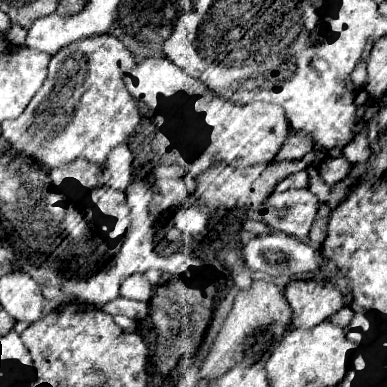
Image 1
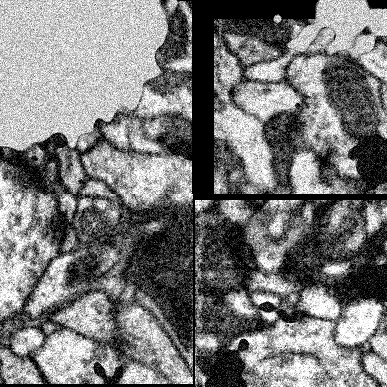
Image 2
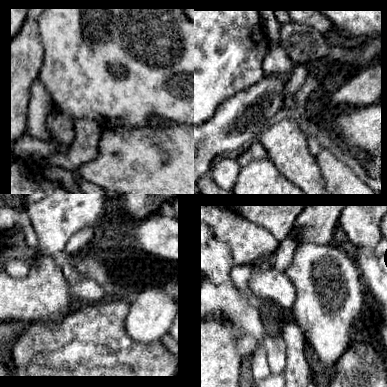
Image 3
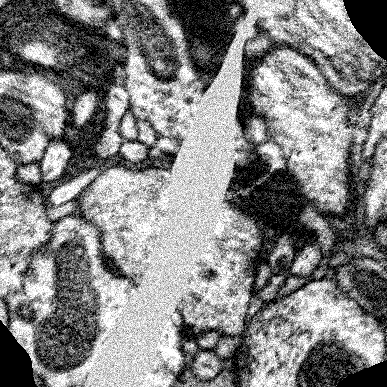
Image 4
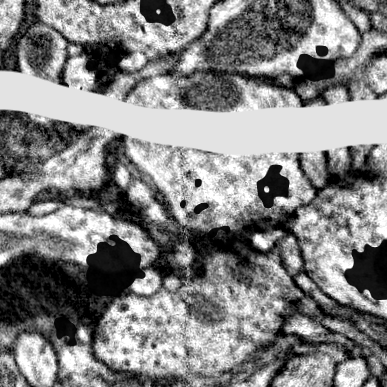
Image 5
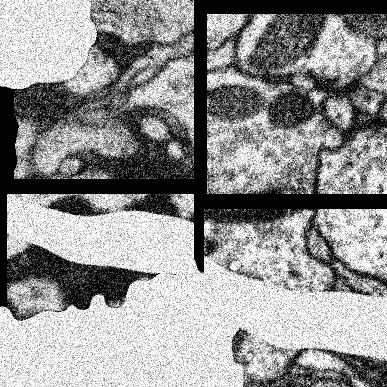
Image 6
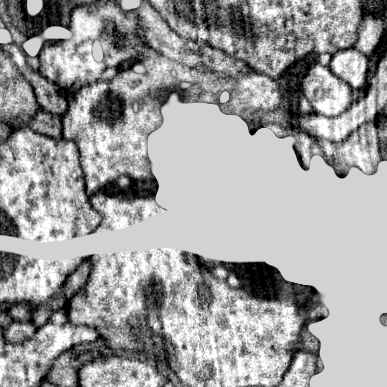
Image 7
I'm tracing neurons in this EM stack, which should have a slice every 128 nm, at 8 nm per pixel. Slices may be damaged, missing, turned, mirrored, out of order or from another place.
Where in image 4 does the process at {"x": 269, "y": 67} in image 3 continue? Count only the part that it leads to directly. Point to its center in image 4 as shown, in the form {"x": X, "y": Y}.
{"x": 306, "y": 261}

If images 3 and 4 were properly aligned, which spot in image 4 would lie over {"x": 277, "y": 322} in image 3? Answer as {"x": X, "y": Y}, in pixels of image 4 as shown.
{"x": 84, "y": 160}

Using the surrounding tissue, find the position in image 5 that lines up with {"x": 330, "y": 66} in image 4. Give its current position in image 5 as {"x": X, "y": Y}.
{"x": 123, "y": 371}

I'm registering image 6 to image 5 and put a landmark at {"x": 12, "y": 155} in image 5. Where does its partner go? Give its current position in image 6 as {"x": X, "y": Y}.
{"x": 27, "y": 120}

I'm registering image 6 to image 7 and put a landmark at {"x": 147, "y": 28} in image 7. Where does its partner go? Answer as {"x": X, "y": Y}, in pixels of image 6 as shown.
{"x": 251, "y": 40}

